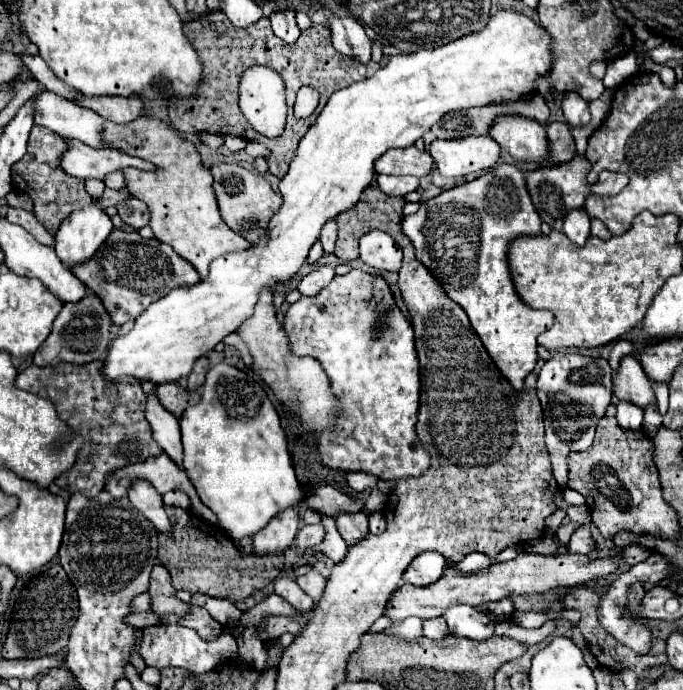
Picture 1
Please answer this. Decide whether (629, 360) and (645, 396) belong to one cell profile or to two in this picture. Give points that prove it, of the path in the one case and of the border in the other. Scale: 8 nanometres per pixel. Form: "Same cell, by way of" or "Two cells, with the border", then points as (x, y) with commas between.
Same cell, by way of (635, 378)

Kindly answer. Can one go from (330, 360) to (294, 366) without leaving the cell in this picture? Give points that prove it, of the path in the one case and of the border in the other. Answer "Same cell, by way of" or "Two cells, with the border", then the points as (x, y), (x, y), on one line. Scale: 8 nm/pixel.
Two cells, with the border (284, 328), (288, 336), (289, 350), (292, 352), (292, 355), (308, 356), (317, 359), (328, 376), (332, 395), (338, 399)

